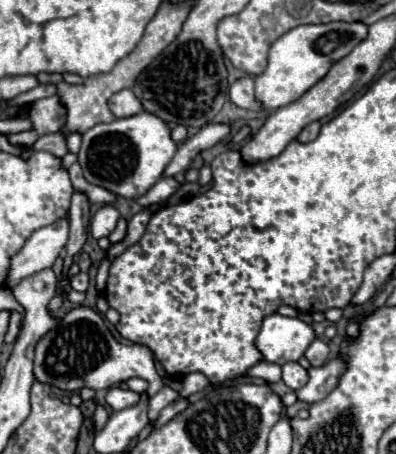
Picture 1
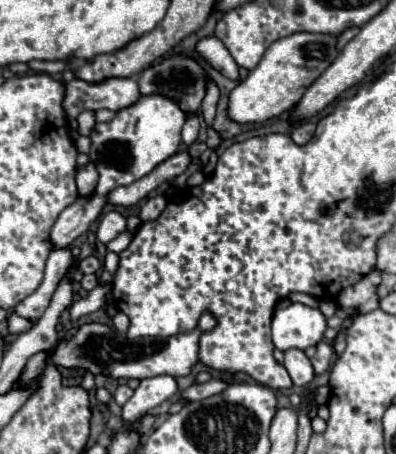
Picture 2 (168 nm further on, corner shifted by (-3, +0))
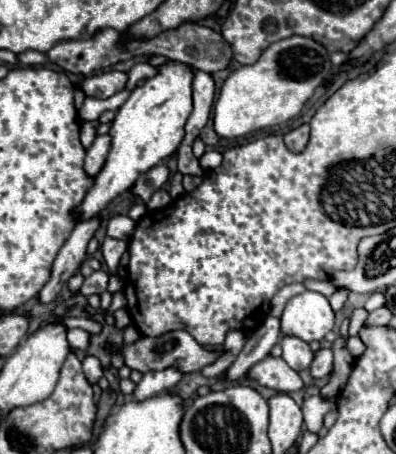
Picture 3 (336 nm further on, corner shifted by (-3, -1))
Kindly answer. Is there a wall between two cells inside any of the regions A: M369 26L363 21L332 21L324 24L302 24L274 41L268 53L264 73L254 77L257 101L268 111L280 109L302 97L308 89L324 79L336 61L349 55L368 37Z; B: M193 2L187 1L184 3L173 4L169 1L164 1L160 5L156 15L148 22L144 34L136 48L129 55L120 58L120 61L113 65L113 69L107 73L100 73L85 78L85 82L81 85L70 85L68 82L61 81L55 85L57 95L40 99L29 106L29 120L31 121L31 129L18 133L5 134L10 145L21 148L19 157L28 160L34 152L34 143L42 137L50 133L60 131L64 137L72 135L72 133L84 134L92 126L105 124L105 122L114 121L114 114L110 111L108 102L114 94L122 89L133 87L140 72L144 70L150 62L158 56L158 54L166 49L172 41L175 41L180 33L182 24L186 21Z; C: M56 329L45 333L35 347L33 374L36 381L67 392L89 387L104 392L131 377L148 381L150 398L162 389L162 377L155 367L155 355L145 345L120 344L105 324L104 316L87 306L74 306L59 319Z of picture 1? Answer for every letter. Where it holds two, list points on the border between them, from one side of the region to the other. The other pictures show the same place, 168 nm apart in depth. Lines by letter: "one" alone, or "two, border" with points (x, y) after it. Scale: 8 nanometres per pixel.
A: one
B: two, border (58, 95), (58, 100), (64, 110), (64, 121), (59, 128), (60, 130)
C: one

